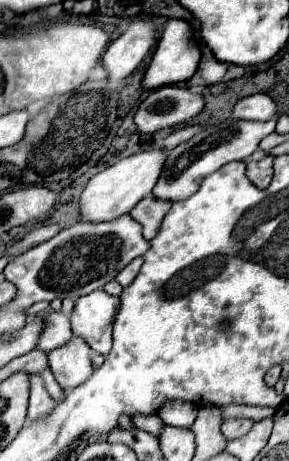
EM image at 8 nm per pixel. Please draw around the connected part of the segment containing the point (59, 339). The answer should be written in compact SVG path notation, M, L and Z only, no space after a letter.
M49 312L45 316L45 330L41 334L37 348L49 352L49 350L55 350L55 348L67 344L71 338L73 338L73 332L71 332L69 318L61 312Z

